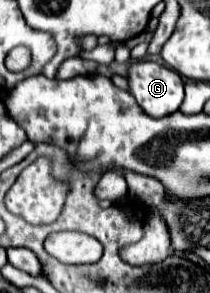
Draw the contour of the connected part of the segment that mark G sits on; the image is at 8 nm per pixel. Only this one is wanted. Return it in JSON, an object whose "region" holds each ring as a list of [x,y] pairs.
{"region":[[[136,61],[128,73],[130,93],[152,117],[164,117],[180,109],[184,81],[178,73],[154,61]]]}

